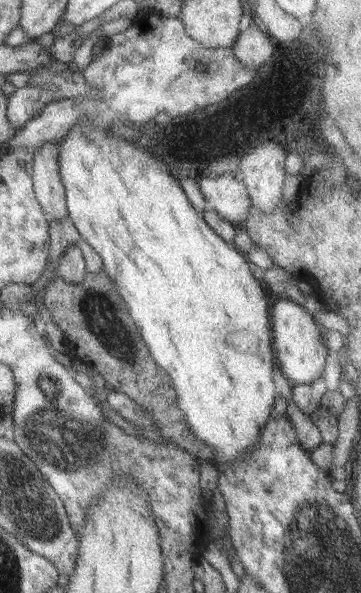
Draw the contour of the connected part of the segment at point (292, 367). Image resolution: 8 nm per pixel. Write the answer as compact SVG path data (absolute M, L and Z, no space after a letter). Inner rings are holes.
M280 296L277 299L277 302L275 302L275 306L273 306L273 309L271 309L271 329L273 330L273 349L277 351L277 358L279 359L279 364L281 364L281 371L284 376L291 381L292 385L310 384L311 382L318 380L325 370L326 358L328 357L328 346L325 342L328 334L324 327L315 322L314 318L312 318L311 314L309 314L309 311L303 308L303 306L295 304L295 302L292 302L288 297Z

